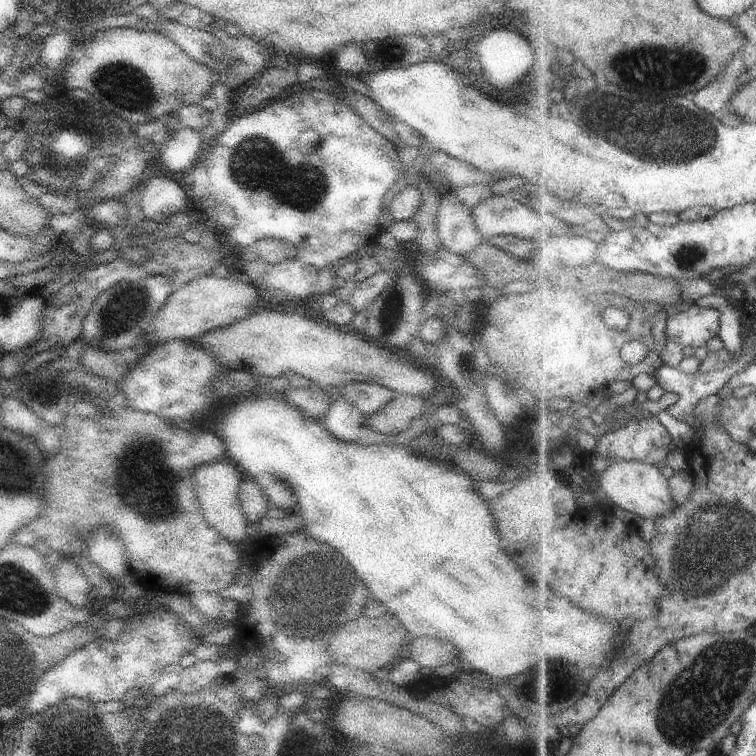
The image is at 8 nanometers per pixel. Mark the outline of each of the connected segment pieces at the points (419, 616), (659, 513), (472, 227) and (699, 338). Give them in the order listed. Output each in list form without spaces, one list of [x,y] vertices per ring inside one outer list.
[[[260,376],[257,379],[260,384],[260,392],[256,397],[236,400],[224,412],[216,418],[216,430],[224,442],[228,458],[242,470],[247,478],[256,479],[261,473],[272,472],[277,479],[286,482],[294,492],[298,505],[296,511],[301,515],[304,522],[302,530],[308,537],[319,542],[327,543],[337,552],[340,552],[358,572],[358,576],[364,580],[368,590],[374,594],[374,598],[386,606],[389,614],[395,615],[403,628],[407,631],[407,642],[422,636],[437,637],[438,639],[450,640],[459,650],[461,666],[486,675],[492,682],[511,684],[516,676],[526,672],[532,666],[538,664],[552,664],[552,662],[570,662],[582,670],[588,668],[607,668],[623,650],[629,630],[623,628],[623,624],[617,620],[608,620],[604,616],[596,616],[574,602],[566,600],[564,596],[556,594],[554,590],[532,586],[526,576],[516,568],[516,564],[506,556],[506,552],[500,548],[501,537],[497,525],[493,520],[493,512],[489,508],[489,502],[483,500],[478,492],[475,492],[475,482],[464,470],[458,466],[448,466],[448,463],[433,462],[425,457],[418,457],[409,447],[400,444],[372,444],[369,446],[356,445],[337,440],[327,432],[323,422],[308,419],[296,406],[291,406],[283,399],[282,394],[271,388],[268,377]]]
[[[614,459],[612,464],[599,473],[600,496],[608,502],[615,503],[622,509],[637,513],[641,518],[654,519],[670,515],[677,505],[673,500],[669,479],[658,466],[627,459]]]
[[[451,190],[440,202],[438,237],[448,251],[462,257],[486,242],[477,230],[473,212],[458,200],[455,191]]]
[[[699,304],[684,311],[669,311],[666,334],[674,343],[682,347],[706,346],[721,332],[719,309],[701,307]]]

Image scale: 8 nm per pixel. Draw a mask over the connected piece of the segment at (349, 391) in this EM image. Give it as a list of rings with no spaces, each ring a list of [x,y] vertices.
[[[355,381],[345,385],[342,390],[335,390],[333,396],[346,398],[370,418],[392,402],[396,394],[387,387],[375,383]]]

